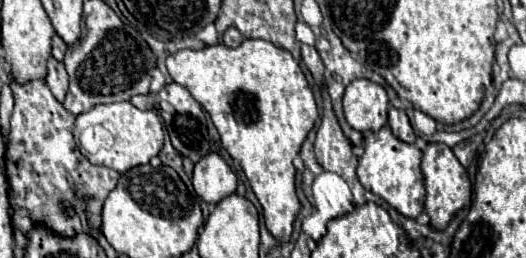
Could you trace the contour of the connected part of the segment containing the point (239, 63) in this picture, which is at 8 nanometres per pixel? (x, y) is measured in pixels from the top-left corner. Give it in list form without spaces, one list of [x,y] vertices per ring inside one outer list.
[[[244,40],[238,48],[216,44],[202,50],[178,50],[166,58],[166,68],[172,80],[184,86],[210,114],[222,146],[240,162],[262,206],[270,234],[276,240],[288,242],[300,210],[292,160],[318,120],[316,100],[298,62],[286,48],[274,42]]]

